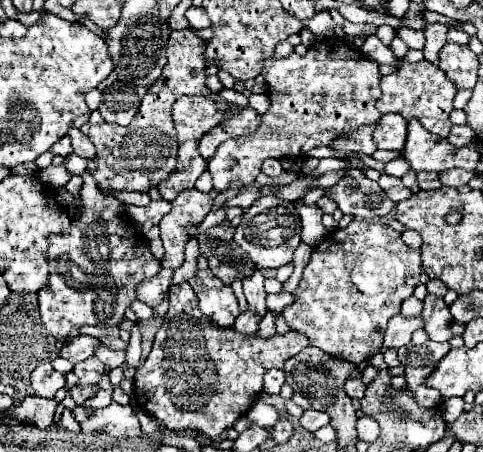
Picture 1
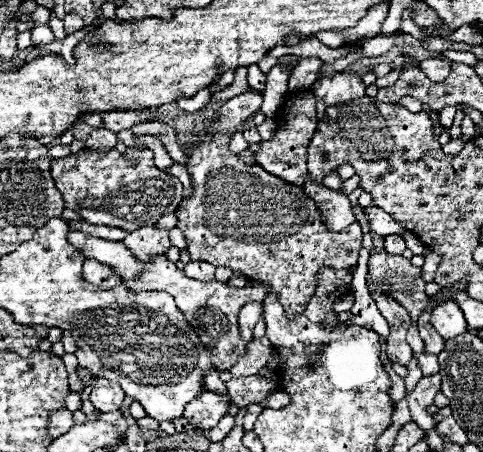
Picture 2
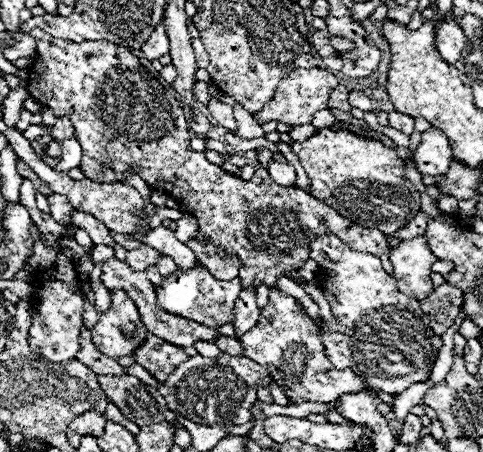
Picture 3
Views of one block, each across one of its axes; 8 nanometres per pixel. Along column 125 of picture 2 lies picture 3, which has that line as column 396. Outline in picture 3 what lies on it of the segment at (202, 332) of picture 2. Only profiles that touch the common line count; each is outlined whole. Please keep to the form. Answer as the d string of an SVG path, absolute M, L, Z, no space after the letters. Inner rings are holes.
M424 236L400 242L390 250L390 260L394 266L392 276L396 278L396 286L402 294L414 300L424 300L434 290L430 268L436 258Z

